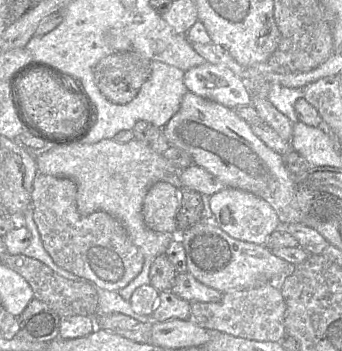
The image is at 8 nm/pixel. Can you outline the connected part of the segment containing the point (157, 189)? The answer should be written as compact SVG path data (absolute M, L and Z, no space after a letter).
M165 181L155 183L147 192L142 214L153 231L177 234L176 215L181 203L181 187Z

